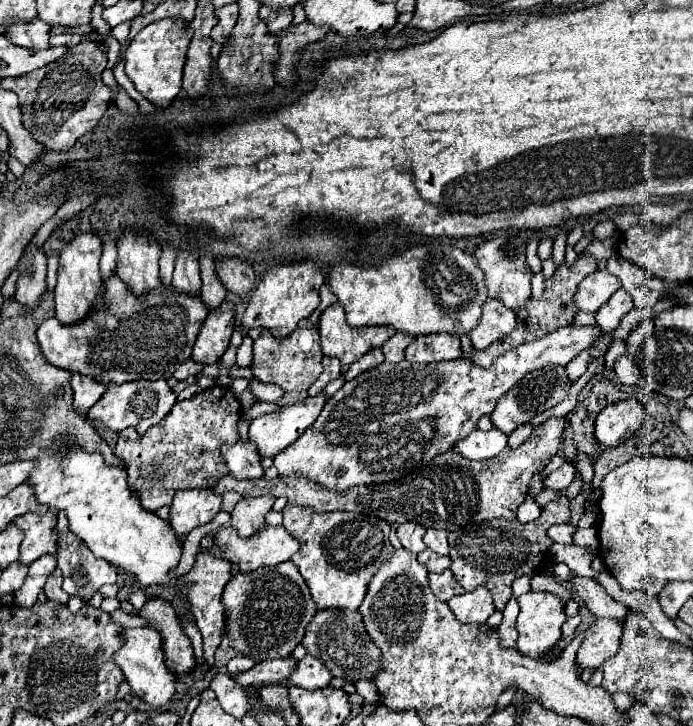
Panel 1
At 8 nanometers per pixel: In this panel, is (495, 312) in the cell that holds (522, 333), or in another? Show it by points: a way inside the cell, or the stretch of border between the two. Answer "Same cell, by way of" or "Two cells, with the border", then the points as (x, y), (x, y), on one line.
Two cells, with the border (476, 351), (487, 349), (487, 346), (490, 346), (493, 342), (499, 341), (507, 336), (507, 334), (511, 334), (517, 325), (515, 311)

